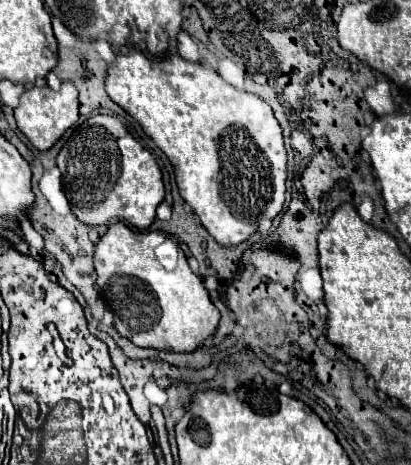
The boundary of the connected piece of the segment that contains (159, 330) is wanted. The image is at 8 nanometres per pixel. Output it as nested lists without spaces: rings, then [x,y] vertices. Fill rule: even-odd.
[[[123,221],[111,223],[105,235],[95,245],[95,273],[97,287],[109,311],[113,313],[113,323],[119,335],[127,337],[139,347],[169,349],[169,351],[195,351],[203,341],[215,333],[219,323],[219,311],[211,303],[207,289],[201,279],[185,263],[183,251],[179,261],[179,243],[165,231],[135,231]]]

